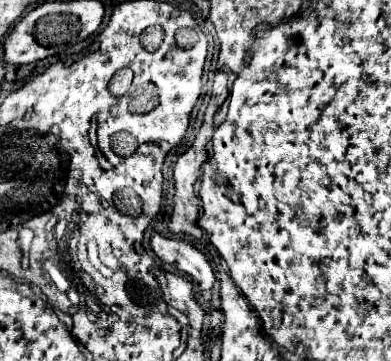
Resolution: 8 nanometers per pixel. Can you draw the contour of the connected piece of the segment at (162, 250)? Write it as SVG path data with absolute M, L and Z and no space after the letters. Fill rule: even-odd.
M154 234L150 246L162 262L174 264L180 272L188 274L200 292L208 292L214 286L214 270L208 264L206 256L186 240Z

